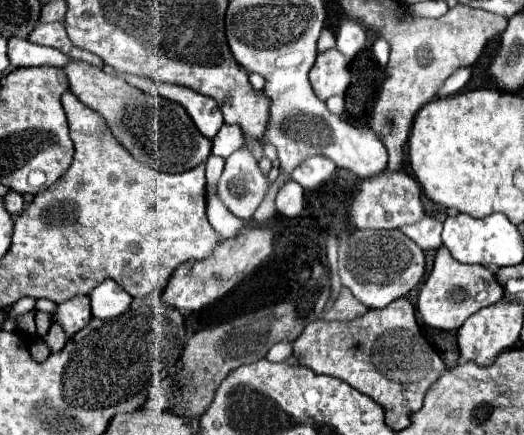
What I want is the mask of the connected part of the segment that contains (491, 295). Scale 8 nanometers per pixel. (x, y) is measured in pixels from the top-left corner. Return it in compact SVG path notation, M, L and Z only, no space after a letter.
M442 246L436 252L430 276L424 280L418 294L418 310L426 326L436 330L458 330L468 316L496 304L502 298L502 286L498 286L494 274L484 266L466 266L454 262L450 252Z

